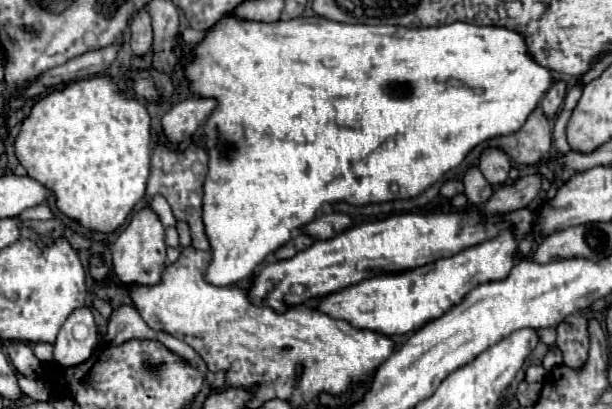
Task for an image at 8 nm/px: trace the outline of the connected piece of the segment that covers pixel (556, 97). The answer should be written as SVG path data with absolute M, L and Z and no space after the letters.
M555 81L551 85L551 89L545 93L545 97L541 99L541 107L543 107L543 113L547 117L555 117L565 101L565 95L567 95L567 83L565 81Z

